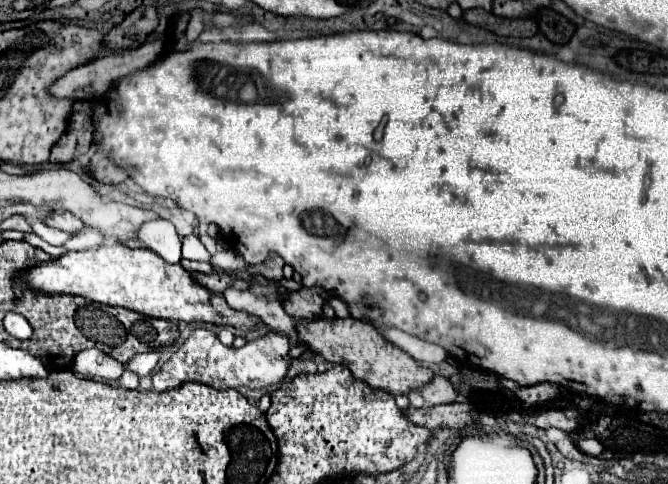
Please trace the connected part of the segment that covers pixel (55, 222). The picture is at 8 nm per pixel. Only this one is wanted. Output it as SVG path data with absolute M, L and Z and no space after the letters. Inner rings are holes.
M58 212L58 214L50 214L48 218L44 218L44 224L46 226L52 226L52 228L58 228L58 230L64 230L64 232L72 232L72 230L78 230L84 226L82 220L78 220L74 214L70 212Z

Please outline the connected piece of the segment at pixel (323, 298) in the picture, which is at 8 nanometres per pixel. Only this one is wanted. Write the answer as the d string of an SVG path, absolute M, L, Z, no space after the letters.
M300 288L298 292L290 292L288 298L282 298L282 308L296 320L316 320L322 318L322 306L331 297L335 296L322 292L322 288Z

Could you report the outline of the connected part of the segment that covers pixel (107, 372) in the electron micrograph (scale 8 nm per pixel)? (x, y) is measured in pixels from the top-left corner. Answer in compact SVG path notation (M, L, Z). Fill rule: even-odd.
M90 348L90 350L82 350L76 354L76 370L72 362L72 372L78 372L80 376L88 376L88 378L118 380L124 372L124 366L118 364L108 354L104 354L102 350Z

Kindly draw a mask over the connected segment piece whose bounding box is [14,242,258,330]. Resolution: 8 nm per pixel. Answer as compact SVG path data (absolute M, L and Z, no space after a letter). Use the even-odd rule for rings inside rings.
M118 242L86 250L68 252L58 260L34 266L34 270L22 272L14 278L14 294L22 294L22 286L30 286L42 292L76 294L86 300L94 300L108 306L122 306L144 316L164 318L172 322L208 322L218 326L232 326L236 330L258 328L258 320L246 312L234 312L226 306L222 294L214 294L202 284L194 282L190 272L182 270L180 264L168 264L164 258L146 248L130 250Z

